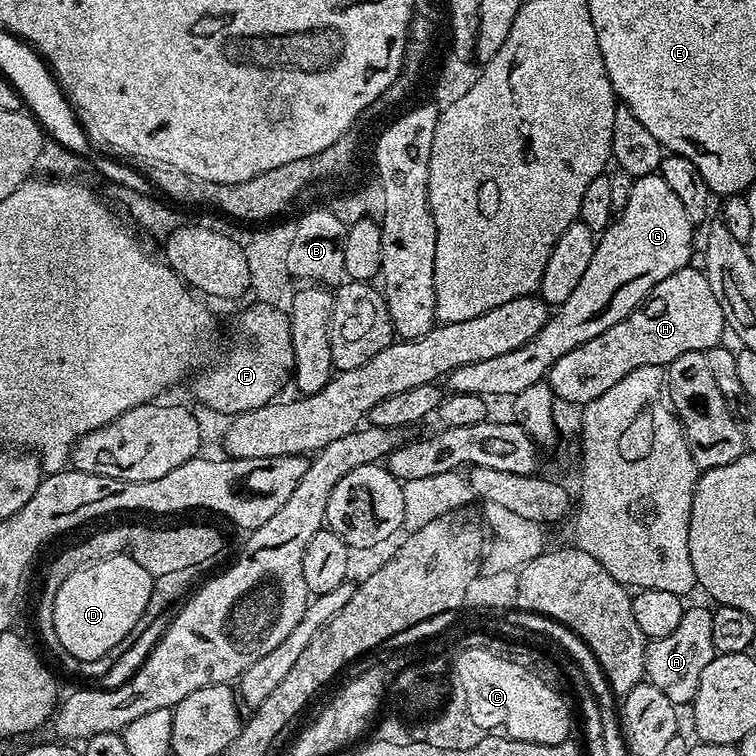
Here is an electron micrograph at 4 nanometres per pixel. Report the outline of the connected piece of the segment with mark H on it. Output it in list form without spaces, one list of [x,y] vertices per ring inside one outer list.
[[[689,266],[670,274],[670,278],[662,278],[643,304],[622,318],[622,322],[598,334],[598,338],[582,342],[570,354],[562,354],[548,371],[546,382],[557,401],[583,406],[594,402],[594,398],[602,398],[614,382],[622,382],[626,374],[642,366],[667,366],[687,352],[706,353],[721,347],[724,332],[722,306],[714,298],[711,282],[701,269]]]

